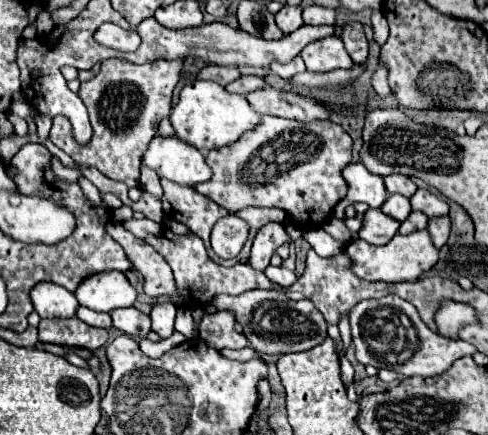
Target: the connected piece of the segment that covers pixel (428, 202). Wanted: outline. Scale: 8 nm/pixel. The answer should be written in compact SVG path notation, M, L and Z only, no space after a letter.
M416 190L416 194L410 198L412 202L412 210L420 210L424 212L428 218L434 218L434 216L444 216L448 214L448 202L436 198L434 194L430 194L428 190Z

